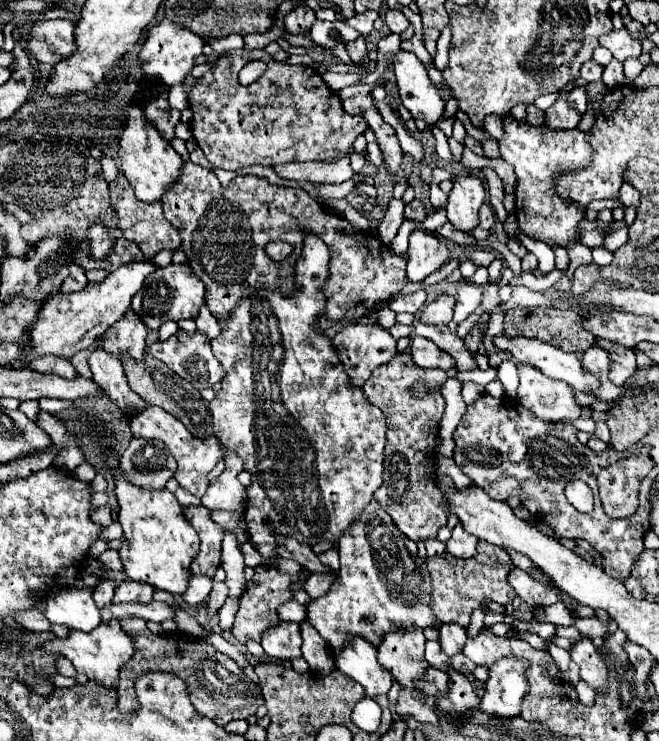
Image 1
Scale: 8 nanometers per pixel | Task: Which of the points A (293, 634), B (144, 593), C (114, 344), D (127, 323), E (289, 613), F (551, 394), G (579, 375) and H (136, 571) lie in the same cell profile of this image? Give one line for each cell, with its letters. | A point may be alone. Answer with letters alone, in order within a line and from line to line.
A
B
C D
E
F
G
H

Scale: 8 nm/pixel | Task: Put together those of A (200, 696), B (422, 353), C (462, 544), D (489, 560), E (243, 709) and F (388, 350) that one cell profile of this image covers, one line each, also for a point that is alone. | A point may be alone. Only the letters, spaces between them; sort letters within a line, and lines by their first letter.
A E
B
C
D
F

